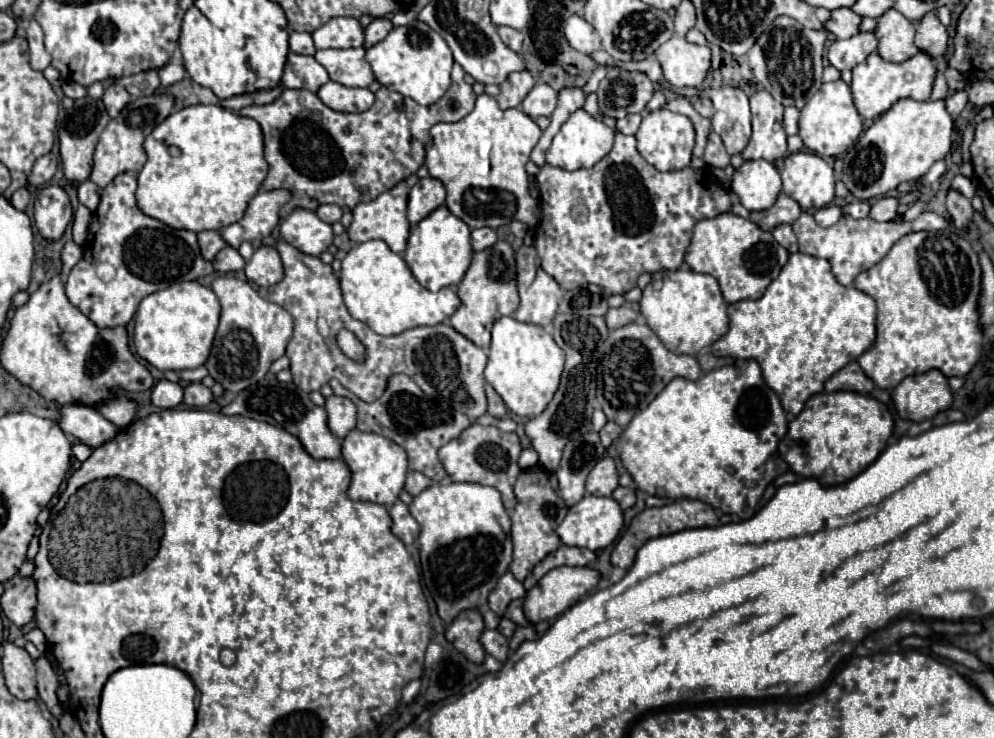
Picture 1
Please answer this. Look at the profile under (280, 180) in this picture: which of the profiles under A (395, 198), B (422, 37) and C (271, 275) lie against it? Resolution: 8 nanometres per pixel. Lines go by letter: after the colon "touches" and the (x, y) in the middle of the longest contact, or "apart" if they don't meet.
A: touches (379, 194)
B: touches (414, 99)
C: apart

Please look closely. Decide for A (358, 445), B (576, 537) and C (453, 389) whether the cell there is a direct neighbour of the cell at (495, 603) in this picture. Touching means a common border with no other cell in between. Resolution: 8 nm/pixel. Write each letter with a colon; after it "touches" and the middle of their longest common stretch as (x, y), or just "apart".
A: apart
B: apart
C: apart

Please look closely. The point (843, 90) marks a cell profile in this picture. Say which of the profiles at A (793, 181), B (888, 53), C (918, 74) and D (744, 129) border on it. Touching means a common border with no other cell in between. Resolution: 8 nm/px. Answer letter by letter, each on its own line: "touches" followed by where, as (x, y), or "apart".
A: touches (815, 153)
B: apart
C: touches (854, 103)
D: apart

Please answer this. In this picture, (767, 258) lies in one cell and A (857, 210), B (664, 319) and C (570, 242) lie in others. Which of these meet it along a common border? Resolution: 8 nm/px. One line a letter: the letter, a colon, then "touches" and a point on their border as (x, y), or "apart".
A: apart
B: touches (713, 277)
C: touches (692, 232)

